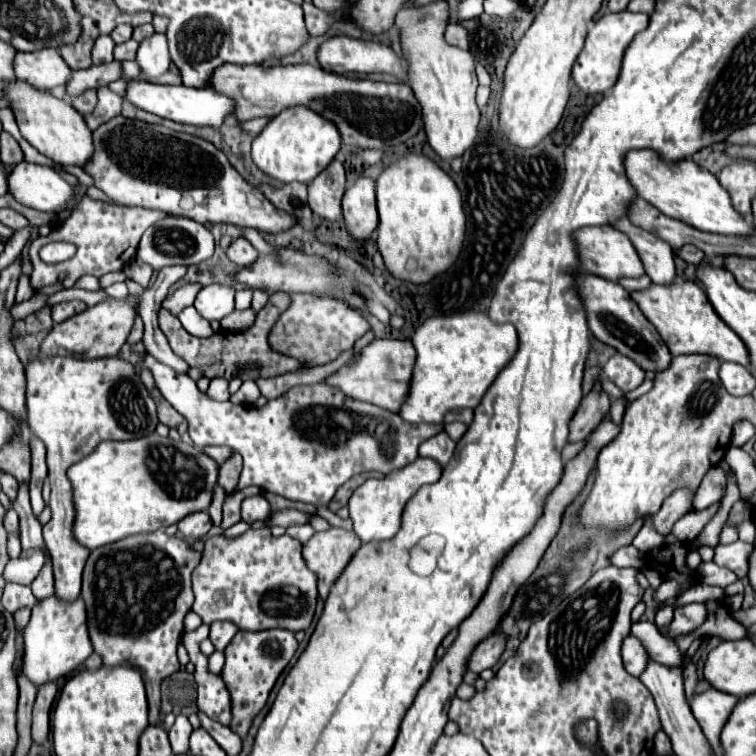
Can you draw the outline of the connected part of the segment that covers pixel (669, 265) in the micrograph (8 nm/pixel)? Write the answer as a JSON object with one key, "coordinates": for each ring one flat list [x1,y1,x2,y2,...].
{"coordinates":[[627,217,611,225,631,239,639,259,643,261,645,273,651,277,653,283,665,285,675,281,677,275,675,275,675,263,673,263,673,249,663,239,655,239,655,235,633,225]]}

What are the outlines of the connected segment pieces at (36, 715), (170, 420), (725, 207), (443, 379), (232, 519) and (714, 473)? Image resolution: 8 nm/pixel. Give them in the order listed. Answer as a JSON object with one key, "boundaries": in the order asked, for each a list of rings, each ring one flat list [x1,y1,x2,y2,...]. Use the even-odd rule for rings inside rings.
{"boundaries":[[[49,681,39,685,39,693,33,705,33,741,43,743,49,735,49,713,57,695,57,683]],[[157,389,151,391,151,397,153,397,155,403,157,403,157,415,159,415,159,421,165,423,167,427,179,427,179,423,183,421,183,415,179,415,179,413,177,413,177,411,163,399,163,395,159,395]],[[639,149,625,155,625,171,627,179,631,179,631,185,635,187,637,197,645,199,671,219,683,221,707,233,749,235,753,231,751,223,743,219,743,215,733,211,731,199,727,197,727,191,719,185,717,177,711,175,707,169,699,167,693,159,667,163,655,151]],[[465,311,465,313,453,313,453,315,441,315,441,317,429,317,423,325,417,327,413,335,413,347,417,349,417,363,413,369,409,399,401,407,399,415,409,423,443,423,443,415,449,409,461,409,469,407,475,409,483,395,487,393,489,385,495,381,499,371,509,363,509,359,517,353,519,341,517,331,511,323,499,325,493,323,485,313]],[[250,486,243,490,227,494,225,503,223,503,223,523,221,529,229,529,231,525,241,521,241,503,245,497,250,497,261,493,261,489,256,486]],[[713,467,701,481,693,499,693,507,705,509,711,503,723,499,723,495,725,495,725,473,721,471,721,467]]]}

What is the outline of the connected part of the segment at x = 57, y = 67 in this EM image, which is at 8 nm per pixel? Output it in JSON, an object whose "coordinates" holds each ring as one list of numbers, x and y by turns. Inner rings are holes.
{"coordinates":[[51,47,33,53,17,53,13,59,13,69,19,79,31,83,37,89,53,89,67,83,71,77,71,69]]}

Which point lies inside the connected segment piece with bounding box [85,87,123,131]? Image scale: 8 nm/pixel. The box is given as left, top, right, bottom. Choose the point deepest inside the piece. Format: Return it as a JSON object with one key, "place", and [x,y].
{"place":[108,105]}

